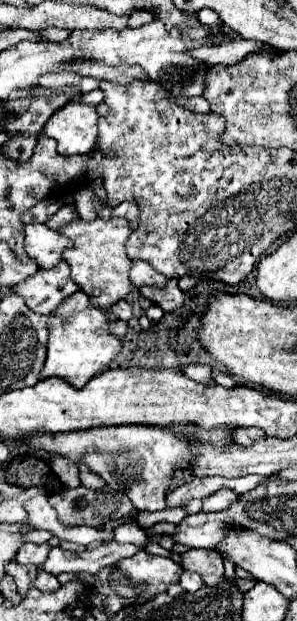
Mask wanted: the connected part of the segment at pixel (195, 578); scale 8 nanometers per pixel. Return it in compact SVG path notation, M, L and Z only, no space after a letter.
M184 571L178 583L182 585L184 591L198 591L202 587L202 577L194 571Z

